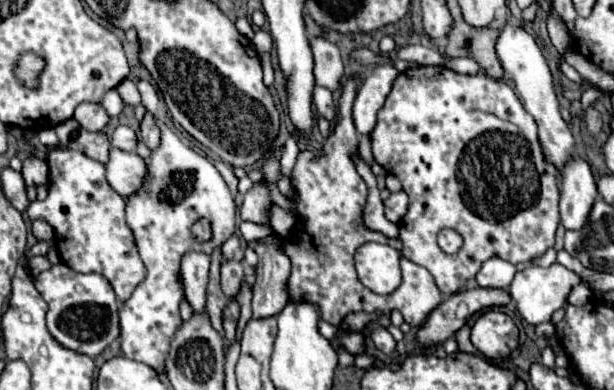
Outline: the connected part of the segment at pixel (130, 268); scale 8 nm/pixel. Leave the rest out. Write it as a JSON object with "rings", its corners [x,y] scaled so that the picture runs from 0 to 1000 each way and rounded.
{"rings":[[[88,379],[78,395],[78,431],[81,431],[78,503],[75,503],[75,513],[52,518],[46,528],[49,564],[72,559],[88,585],[88,626],[91,626],[91,641],[94,641],[94,651],[98,651],[98,662],[107,682],[114,682],[117,692],[124,692],[130,703],[147,703],[147,697],[166,703],[182,728],[189,764],[195,774],[208,769],[212,754],[218,749],[218,738],[235,718],[238,687],[235,687],[235,677],[225,656],[215,590],[208,585],[208,574],[202,564],[202,523],[205,518],[173,467],[169,421],[143,405],[134,390],[121,390],[121,385],[107,385],[107,379]]]}

